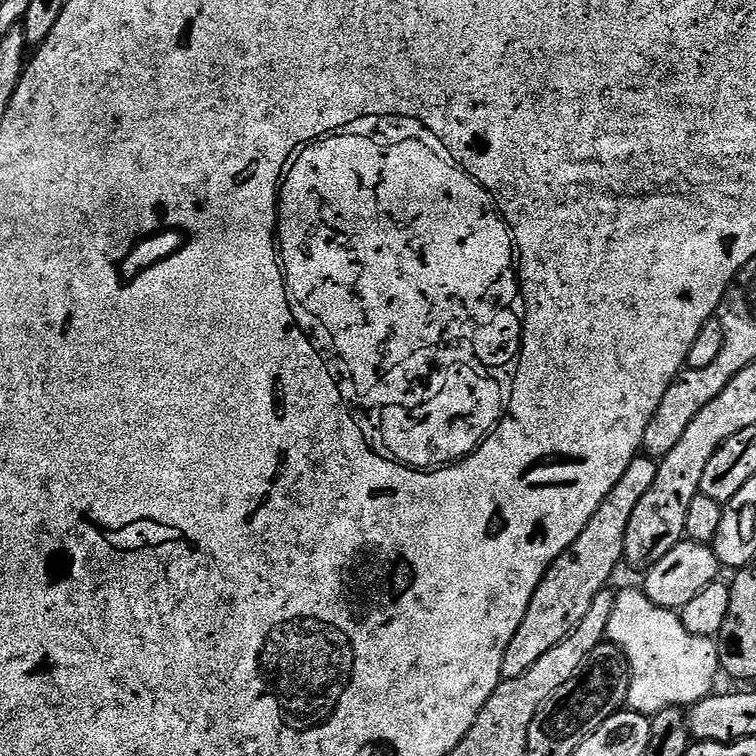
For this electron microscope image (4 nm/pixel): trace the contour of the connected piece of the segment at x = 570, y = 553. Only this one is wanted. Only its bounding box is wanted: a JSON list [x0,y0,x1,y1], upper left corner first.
[502,455,659,680]

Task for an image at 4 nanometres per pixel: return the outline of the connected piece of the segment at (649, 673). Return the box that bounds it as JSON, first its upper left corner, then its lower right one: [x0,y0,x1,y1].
[607,587,722,714]

